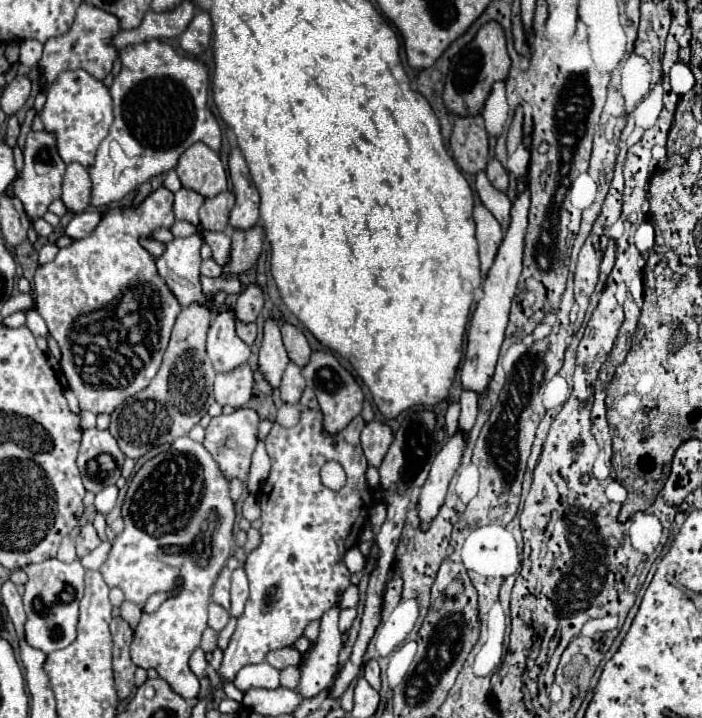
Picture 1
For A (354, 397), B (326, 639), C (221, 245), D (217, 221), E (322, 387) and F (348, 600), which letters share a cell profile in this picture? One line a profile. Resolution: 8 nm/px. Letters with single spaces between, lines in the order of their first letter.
A E
B
C
D
F

